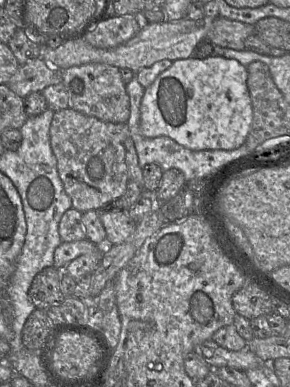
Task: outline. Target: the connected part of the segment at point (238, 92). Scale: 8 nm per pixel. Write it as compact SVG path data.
M222 56L173 61L144 91L140 105L142 136L166 136L195 151L237 149L245 143L253 118L247 76L247 67Z

